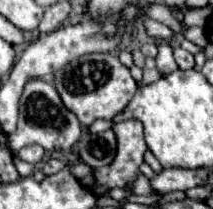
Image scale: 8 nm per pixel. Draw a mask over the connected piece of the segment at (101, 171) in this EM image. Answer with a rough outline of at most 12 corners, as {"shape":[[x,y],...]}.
{"shape":[[137,121],[113,127],[117,155],[95,169],[93,189],[129,191],[147,151]]}

